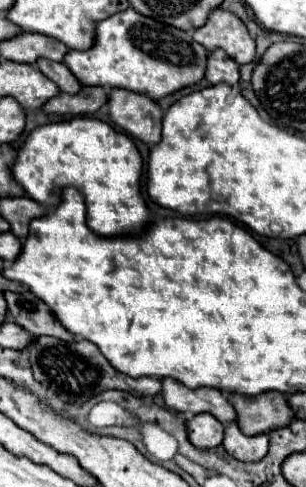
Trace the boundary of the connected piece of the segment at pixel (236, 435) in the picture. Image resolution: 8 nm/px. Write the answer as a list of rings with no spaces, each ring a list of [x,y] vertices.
[[[228,423],[224,427],[222,445],[232,457],[240,461],[260,461],[268,451],[268,435],[260,433],[260,435],[248,437],[238,429],[236,423]]]

